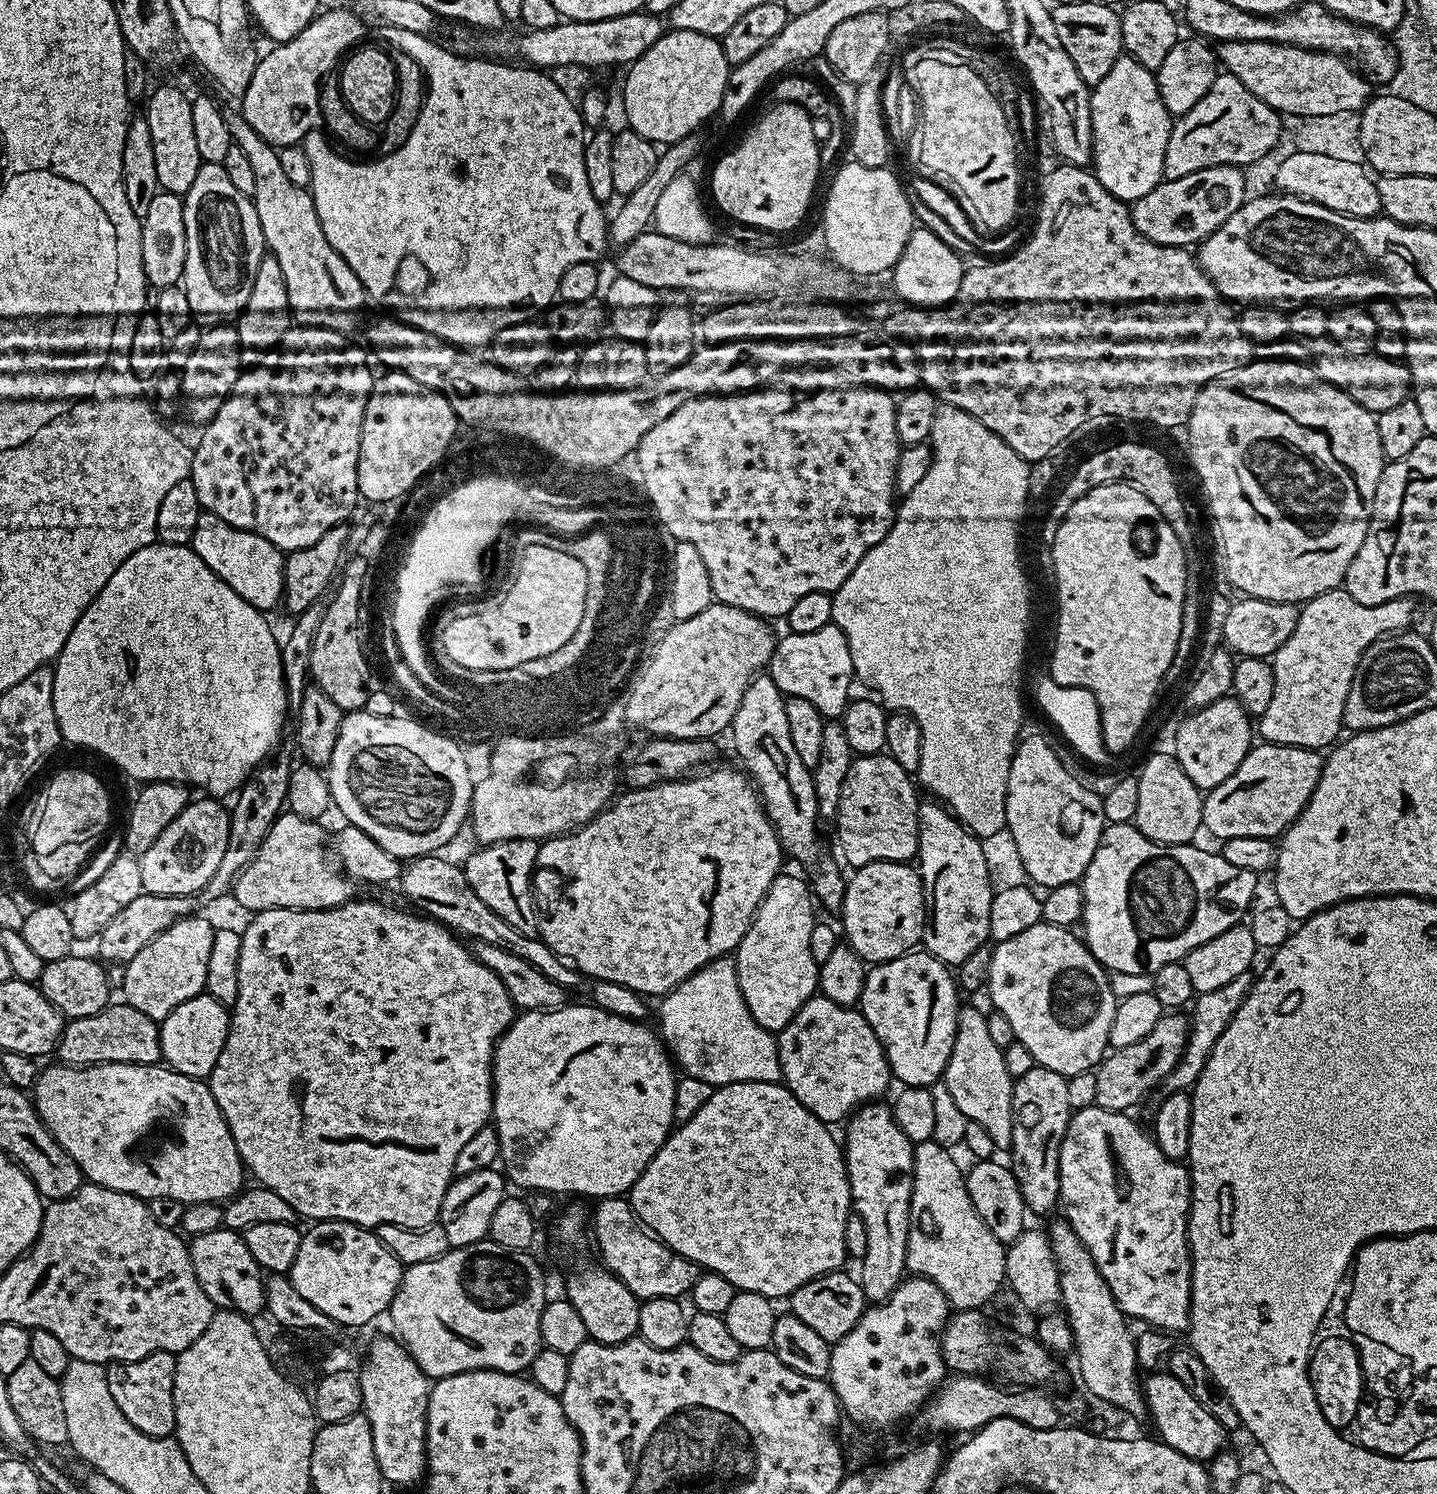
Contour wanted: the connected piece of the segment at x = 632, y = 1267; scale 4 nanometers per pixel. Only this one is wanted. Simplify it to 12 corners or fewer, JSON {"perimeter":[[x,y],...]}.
{"perimeter":[[624,1196],[590,1212],[599,1263],[643,1302],[684,1298],[699,1264],[657,1240]]}

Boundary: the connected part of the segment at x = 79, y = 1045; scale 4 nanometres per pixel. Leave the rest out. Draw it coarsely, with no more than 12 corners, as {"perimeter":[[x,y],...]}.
{"perimeter":[[127,1002],[69,1019],[59,1063],[159,1064],[160,1025]]}

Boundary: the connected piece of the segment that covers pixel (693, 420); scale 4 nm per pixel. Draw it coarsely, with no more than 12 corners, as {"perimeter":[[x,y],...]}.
{"perimeter":[[820,370],[636,447],[713,597],[836,593],[892,528],[896,400]]}

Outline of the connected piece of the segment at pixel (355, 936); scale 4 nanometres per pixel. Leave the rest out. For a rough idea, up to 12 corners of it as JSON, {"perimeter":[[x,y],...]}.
{"perimeter":[[267,908],[206,1078],[309,1221],[437,1223],[518,1015],[451,928]]}

